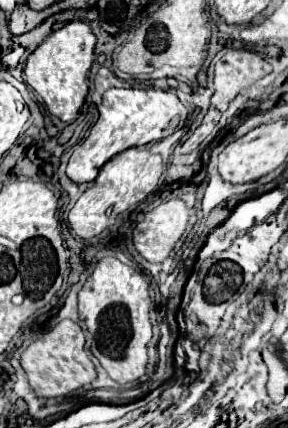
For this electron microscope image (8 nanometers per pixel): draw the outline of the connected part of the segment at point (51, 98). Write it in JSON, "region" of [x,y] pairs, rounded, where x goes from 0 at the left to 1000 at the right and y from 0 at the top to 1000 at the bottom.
{"region":[[[281,47],[233,51],[212,70],[191,70],[128,107],[87,140],[80,154],[80,187],[87,196],[122,210],[142,229],[156,252],[212,276],[219,285],[253,285],[295,238],[309,196],[302,196],[302,168],[330,140],[323,126],[330,112],[330,84],[316,75],[316,61]]]}

